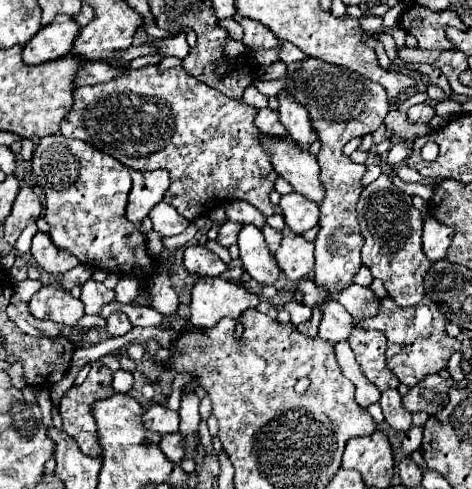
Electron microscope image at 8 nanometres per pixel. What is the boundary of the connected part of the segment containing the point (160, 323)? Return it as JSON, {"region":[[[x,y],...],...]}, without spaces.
{"region":[[[113,301],[111,305],[105,305],[99,315],[107,317],[111,311],[125,311],[129,315],[131,323],[133,325],[141,325],[141,327],[149,327],[149,325],[153,325],[153,327],[167,327],[169,325],[169,321],[159,311],[147,309],[147,307],[135,307],[131,303],[129,305],[119,305],[119,303]]]}

